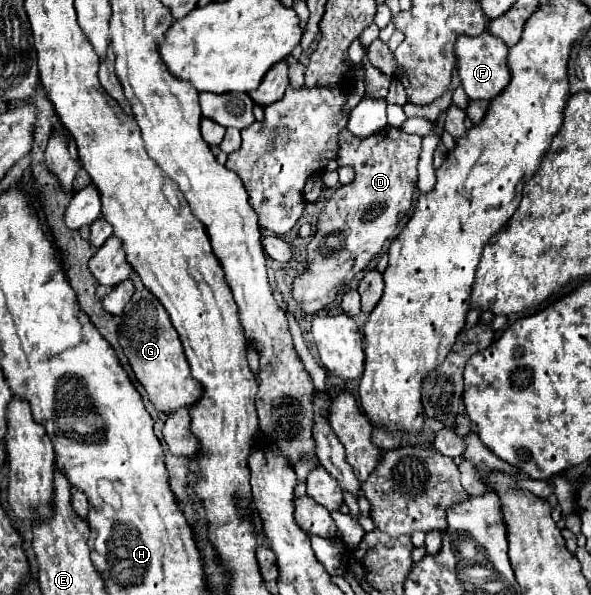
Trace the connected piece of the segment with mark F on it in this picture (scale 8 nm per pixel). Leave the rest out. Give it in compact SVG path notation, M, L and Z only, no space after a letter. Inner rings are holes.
M483 31L481 35L475 35L475 37L459 35L455 43L455 57L457 57L461 87L465 89L469 99L489 101L495 95L499 95L511 79L509 67L507 67L507 45L503 45L503 41L499 41L499 37L491 35L489 31Z

